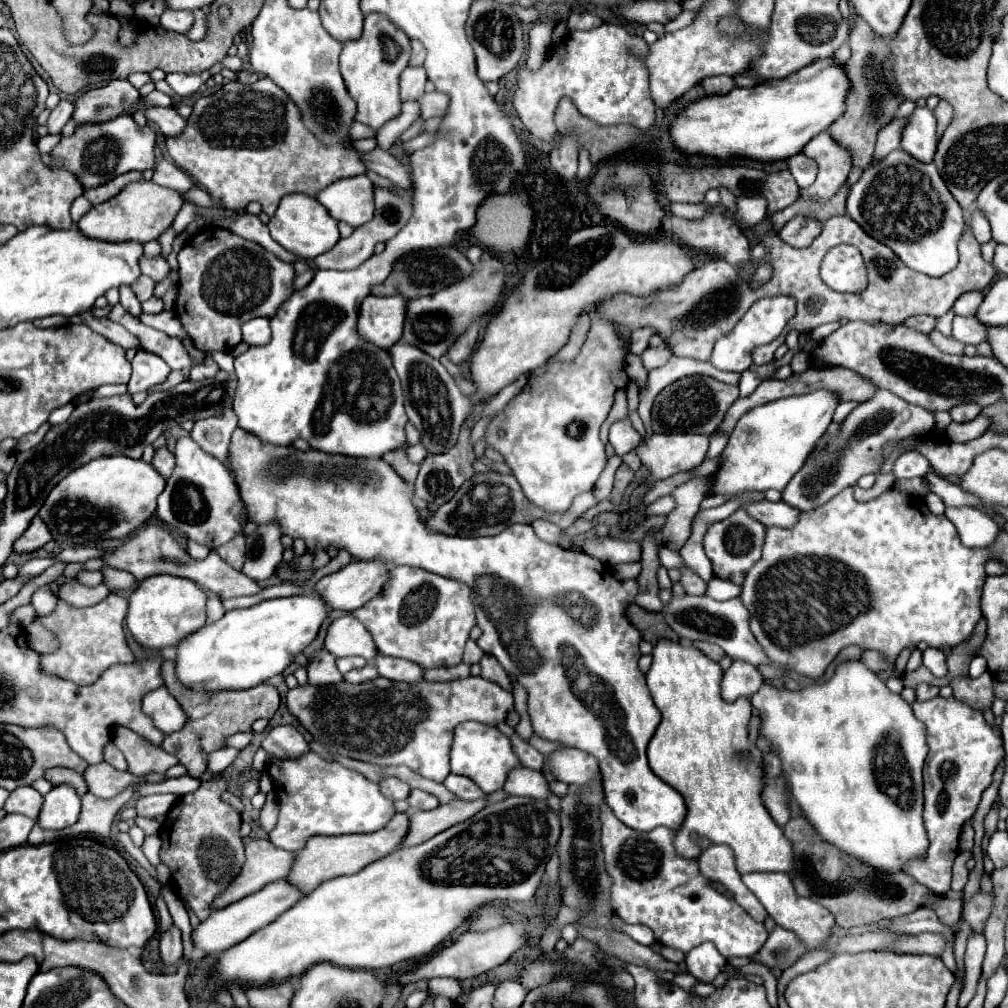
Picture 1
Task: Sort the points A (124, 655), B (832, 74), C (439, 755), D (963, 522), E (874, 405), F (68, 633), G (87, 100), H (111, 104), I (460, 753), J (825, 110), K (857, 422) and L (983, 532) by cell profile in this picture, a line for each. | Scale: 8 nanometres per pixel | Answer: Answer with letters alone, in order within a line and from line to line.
A F
B J
C
D L
E K
G H
I

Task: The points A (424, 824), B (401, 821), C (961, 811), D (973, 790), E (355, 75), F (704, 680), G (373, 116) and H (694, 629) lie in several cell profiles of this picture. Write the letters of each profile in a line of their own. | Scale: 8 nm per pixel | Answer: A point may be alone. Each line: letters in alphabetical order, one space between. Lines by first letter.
A
B
C D
E G
F
H

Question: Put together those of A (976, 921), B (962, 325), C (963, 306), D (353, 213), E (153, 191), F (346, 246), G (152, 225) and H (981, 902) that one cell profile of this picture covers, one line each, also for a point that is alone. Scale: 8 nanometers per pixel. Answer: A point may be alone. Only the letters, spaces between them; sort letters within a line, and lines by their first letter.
A H
B
C
D
E G
F

